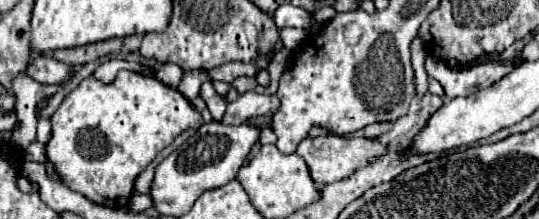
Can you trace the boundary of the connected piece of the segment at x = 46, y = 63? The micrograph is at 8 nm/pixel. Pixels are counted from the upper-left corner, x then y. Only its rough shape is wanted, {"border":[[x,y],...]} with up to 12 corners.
{"border":[[35,57],[27,75],[39,83],[61,85],[73,67],[53,57]]}

